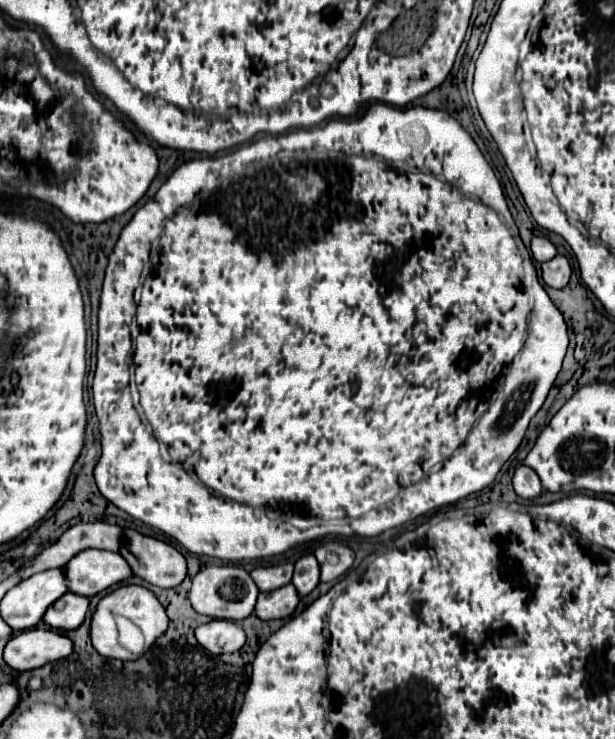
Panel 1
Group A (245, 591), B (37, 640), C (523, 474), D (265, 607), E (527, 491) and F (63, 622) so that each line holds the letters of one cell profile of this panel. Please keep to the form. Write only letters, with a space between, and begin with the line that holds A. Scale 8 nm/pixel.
A
B
C E
D
F

